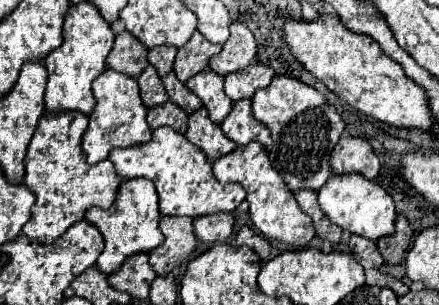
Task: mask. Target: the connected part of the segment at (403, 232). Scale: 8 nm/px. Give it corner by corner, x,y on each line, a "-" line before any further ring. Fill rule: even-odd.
398,216
396,218
396,234
378,240
378,250
386,264
398,266
402,262
404,252
408,250
408,244
410,244
410,236
412,236
412,228
410,228
408,220
404,216

